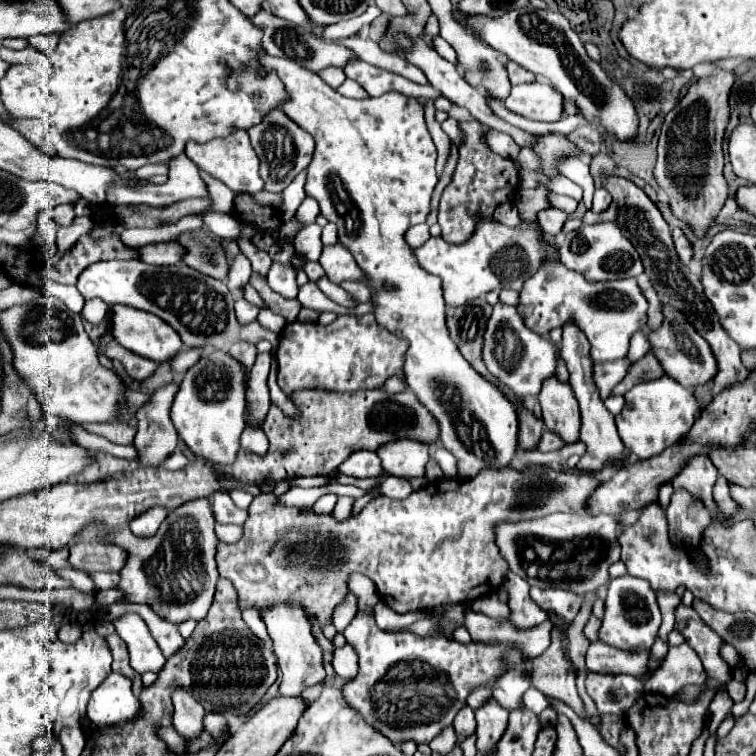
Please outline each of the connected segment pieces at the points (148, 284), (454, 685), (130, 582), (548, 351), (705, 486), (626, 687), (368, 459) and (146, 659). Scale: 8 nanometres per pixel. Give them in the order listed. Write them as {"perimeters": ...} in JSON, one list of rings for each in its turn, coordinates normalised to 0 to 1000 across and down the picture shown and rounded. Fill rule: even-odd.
{"perimeters":[[[[135,344],[135,347],[124,347],[114,357],[108,357],[108,362],[103,365],[101,381],[106,384],[106,389],[111,394],[135,394],[146,405],[167,402],[167,405],[177,405],[183,410],[201,413],[201,415],[212,418],[238,442],[243,458],[249,458],[249,460],[272,458],[275,463],[296,463],[315,450],[328,450],[333,455],[339,455],[341,450],[357,450],[362,460],[368,458],[368,442],[347,434],[341,426],[333,426],[328,431],[317,431],[312,426],[310,397],[307,397],[304,384],[299,381],[296,370],[286,370],[286,368],[278,368],[272,362],[262,362],[262,357],[254,357],[246,349],[198,352],[198,349],[190,349],[185,344]]],[[[474,810],[468,815],[468,823],[463,823],[463,828],[455,833],[455,844],[474,865],[474,892],[471,892],[471,897],[466,897],[455,905],[455,910],[452,910],[455,923],[466,937],[471,937],[481,947],[481,952],[487,958],[492,958],[497,966],[503,966],[521,984],[529,984],[534,979],[566,984],[569,979],[574,979],[577,971],[582,971],[590,960],[598,958],[606,939],[611,939],[611,934],[616,934],[616,923],[622,921],[622,915],[627,910],[632,910],[632,907],[653,910],[656,897],[669,889],[669,881],[672,881],[669,862],[672,860],[685,860],[690,865],[690,873],[696,878],[701,876],[696,862],[685,852],[677,852],[677,849],[608,852],[598,844],[553,841],[548,836],[508,836],[508,833],[500,833],[492,810]]],[[[259,659],[228,675],[212,693],[209,704],[196,712],[185,712],[172,704],[169,696],[153,701],[148,714],[169,728],[169,743],[161,754],[159,778],[169,786],[169,796],[198,802],[212,817],[228,825],[243,820],[267,820],[275,812],[288,767],[286,722],[288,709],[283,704],[283,677],[275,659]],[[235,799],[235,802],[222,802]]],[[[659,399],[643,431],[640,455],[638,455],[638,476],[648,495],[653,495],[667,511],[672,511],[683,524],[709,524],[714,519],[717,503],[735,495],[735,458],[728,450],[696,437],[690,418],[680,405],[669,405]]],[[[918,603],[905,622],[889,635],[892,648],[910,648],[913,653],[918,653],[918,659],[929,661],[929,667],[934,667],[934,672],[950,672],[950,667],[942,659],[942,646],[947,638],[950,622],[947,616],[939,611],[937,603]]],[[[775,886],[775,913],[788,929],[791,942],[825,947],[828,939],[839,934],[839,923],[852,915],[852,907],[839,894],[786,892],[783,886]]],[[[489,595],[468,598],[452,611],[452,616],[447,616],[447,624],[468,632],[503,632],[508,627],[500,601]]],[[[167,812],[151,820],[153,836],[159,844],[167,849],[169,862],[172,862],[172,881],[180,889],[212,889],[214,878],[220,876],[214,860],[204,849],[196,828],[183,812]]]]}

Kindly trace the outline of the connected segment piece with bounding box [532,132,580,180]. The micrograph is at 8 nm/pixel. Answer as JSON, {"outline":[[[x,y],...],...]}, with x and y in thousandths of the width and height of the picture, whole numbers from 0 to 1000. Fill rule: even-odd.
{"outline":[[[733,175],[712,177],[709,188],[704,190],[704,198],[714,209],[714,225],[712,228],[728,238],[741,233],[741,228],[738,228],[741,212],[767,206],[767,196],[759,188],[754,188],[749,180],[733,177]]]}

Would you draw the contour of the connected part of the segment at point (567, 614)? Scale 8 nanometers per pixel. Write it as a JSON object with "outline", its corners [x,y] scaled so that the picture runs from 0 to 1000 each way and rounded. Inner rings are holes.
{"outline":[[[709,775],[701,778],[701,791],[706,791],[706,796],[712,796],[712,802],[717,802],[717,807],[722,810],[735,810],[741,815],[746,815],[751,823],[759,820],[759,815],[765,812],[767,802],[770,802],[770,788],[751,783],[751,780],[712,780]]]}

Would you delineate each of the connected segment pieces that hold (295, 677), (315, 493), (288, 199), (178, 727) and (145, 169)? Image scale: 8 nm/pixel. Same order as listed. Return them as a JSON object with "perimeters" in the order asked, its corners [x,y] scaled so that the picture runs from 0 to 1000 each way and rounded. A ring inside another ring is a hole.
{"perimeters":[[[[368,799],[349,807],[347,820],[362,849],[362,865],[368,870],[368,881],[373,889],[373,902],[368,913],[370,921],[397,921],[402,910],[423,905],[431,897],[429,878],[426,878],[426,857],[413,841],[402,807],[389,799]]],[[[442,638],[406,647],[385,644],[378,652],[368,657],[368,664],[370,664],[373,669],[389,669],[396,672],[405,669],[411,671],[423,657],[431,653],[447,653],[447,643],[452,643],[452,640]]],[[[405,225],[397,228],[397,230],[389,235],[389,241],[373,254],[373,262],[376,262],[376,267],[373,267],[373,272],[370,272],[370,291],[373,291],[373,294],[384,294],[384,291],[389,288],[394,272],[397,272],[399,265],[405,262],[405,257],[402,257],[402,238],[405,238]]],[[[235,921],[230,923],[230,966],[241,971],[249,981],[265,971],[270,963],[270,937],[257,923]]],[[[196,217],[179,226],[180,231],[187,237],[196,237],[206,231],[221,231],[222,221],[220,217]]]]}

